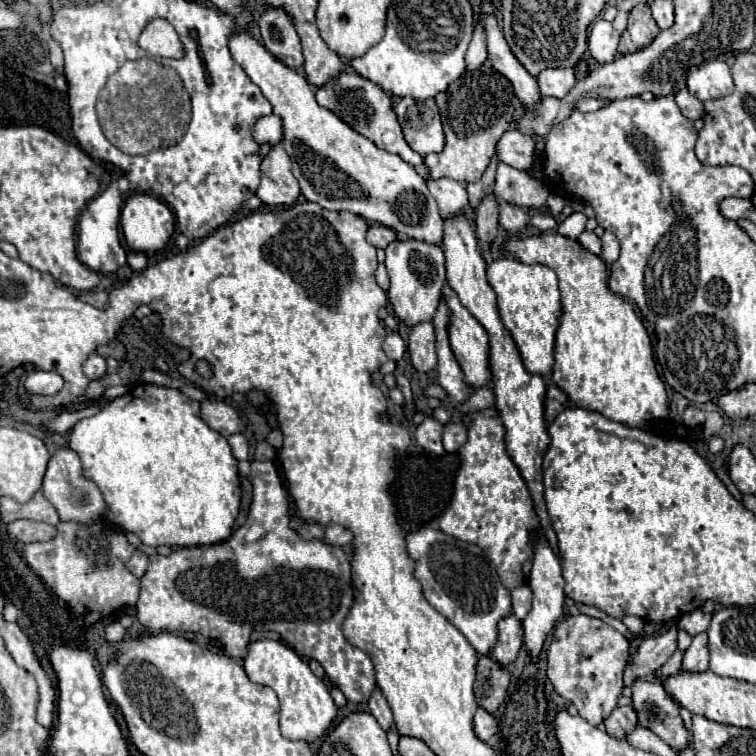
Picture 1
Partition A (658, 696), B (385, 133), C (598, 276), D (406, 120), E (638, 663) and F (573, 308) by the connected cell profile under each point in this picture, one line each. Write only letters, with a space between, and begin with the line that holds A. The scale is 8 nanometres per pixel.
A
B
C F
D
E

